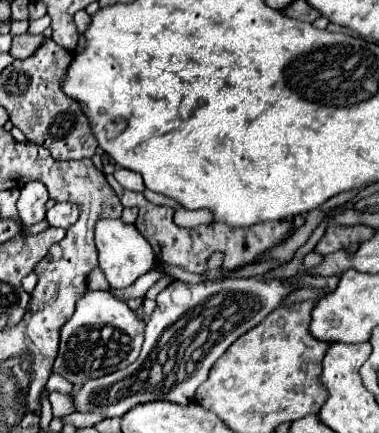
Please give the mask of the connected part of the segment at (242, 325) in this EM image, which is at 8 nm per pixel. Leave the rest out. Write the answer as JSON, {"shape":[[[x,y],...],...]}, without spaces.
{"shape":[[[228,277],[220,281],[204,281],[198,285],[174,281],[156,297],[158,305],[146,323],[146,331],[144,331],[146,339],[144,339],[144,347],[142,347],[138,363],[136,365],[132,363],[126,369],[104,375],[100,379],[90,379],[82,387],[74,387],[70,395],[74,397],[76,409],[82,413],[102,411],[108,417],[122,417],[134,405],[142,405],[148,401],[174,401],[178,405],[192,403],[196,389],[200,387],[202,381],[208,379],[212,365],[224,355],[224,351],[238,337],[242,337],[244,331],[250,331],[252,327],[260,325],[260,321],[264,321],[276,307],[280,307],[282,301],[296,289],[298,285],[290,285],[286,279],[278,279],[278,277],[274,279]]]}

